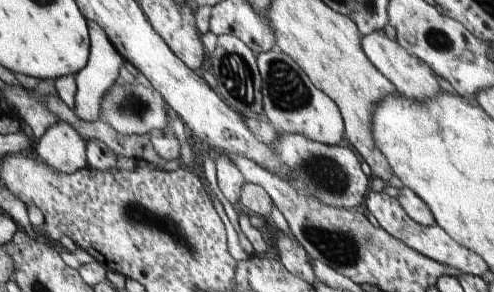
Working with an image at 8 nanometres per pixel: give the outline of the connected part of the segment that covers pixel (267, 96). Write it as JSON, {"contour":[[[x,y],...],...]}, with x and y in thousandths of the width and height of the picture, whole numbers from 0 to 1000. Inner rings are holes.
{"contour":[[[561,161],[520,185],[518,209],[528,257],[532,384],[547,414],[545,428],[565,452],[607,459],[632,483],[666,500],[686,497],[686,486],[698,469],[696,418],[686,366],[674,349],[674,339],[642,305],[613,247],[613,236]]]}

